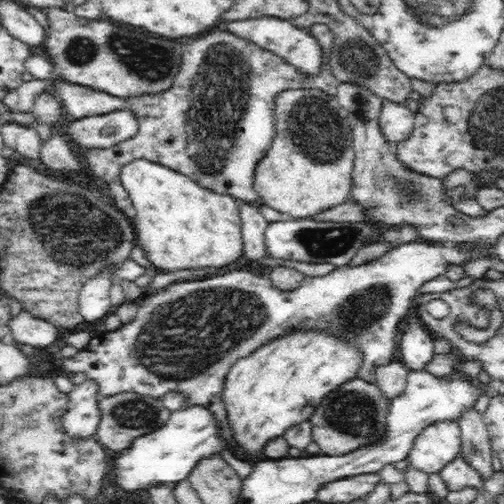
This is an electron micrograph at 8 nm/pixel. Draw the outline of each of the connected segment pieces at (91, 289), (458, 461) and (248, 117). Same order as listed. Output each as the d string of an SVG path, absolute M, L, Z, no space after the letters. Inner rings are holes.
M108 275L94 278L84 286L78 300L78 313L82 321L96 324L115 311L109 299L111 286L112 279Z
M460 451L447 465L444 465L439 474L448 490L461 490L473 487L476 490L486 490L484 477L476 471Z
M216 32L212 36L200 38L188 44L188 52L182 58L182 70L174 78L172 88L158 94L144 94L144 96L126 98L126 108L136 111L140 119L140 130L134 138L128 138L112 148L87 149L84 158L88 168L99 179L104 179L107 192L114 204L128 217L134 220L135 209L128 193L121 186L119 174L121 166L135 158L147 158L150 161L162 163L172 167L180 173L188 175L200 186L222 194L229 194L235 199L247 203L258 203L259 194L254 188L254 175L256 163L268 150L275 131L275 114L273 106L275 98L280 91L290 89L320 89L328 94L336 94L337 78L330 74L325 63L320 72L308 75L299 68L295 68L288 59L256 46L253 42L236 38L227 32Z

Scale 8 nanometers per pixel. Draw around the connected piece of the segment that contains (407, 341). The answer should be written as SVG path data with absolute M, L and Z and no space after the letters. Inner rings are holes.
M418 320L410 322L400 336L400 354L402 363L408 370L425 370L435 353L435 339L431 332Z

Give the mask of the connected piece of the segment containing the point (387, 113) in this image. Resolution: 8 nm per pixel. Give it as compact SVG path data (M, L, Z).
M383 101L379 123L384 137L395 145L409 137L415 125L415 113L406 104Z

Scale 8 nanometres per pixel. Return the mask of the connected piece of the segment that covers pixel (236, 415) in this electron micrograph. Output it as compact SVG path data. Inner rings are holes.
M295 331L261 347L246 358L240 358L227 372L219 394L228 420L230 439L238 446L238 452L248 460L260 458L274 438L283 437L288 428L309 421L320 402L323 402L325 394L340 386L340 383L356 378L355 372L360 363L360 353L354 347L344 344L344 341L332 337L330 333L314 331Z

